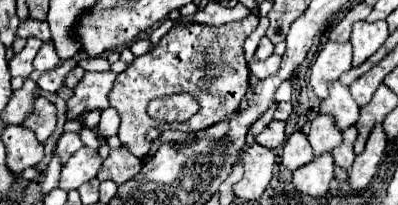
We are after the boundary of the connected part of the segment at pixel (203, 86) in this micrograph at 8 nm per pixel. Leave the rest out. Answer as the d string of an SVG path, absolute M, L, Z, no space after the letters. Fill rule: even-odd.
M186 24L186 26L174 26L162 40L156 48L152 48L150 52L146 52L144 56L136 58L122 74L116 76L116 82L108 94L108 102L112 108L118 110L120 118L122 118L122 124L120 124L120 132L118 132L118 138L122 142L122 146L126 146L134 156L138 158L144 158L150 150L150 142L146 140L146 132L152 128L152 126L158 126L158 128L166 128L168 124L160 126L156 122L148 124L148 114L146 114L146 106L150 100L154 98L160 98L160 96L166 96L166 94L174 94L174 92L200 92L200 122L192 122L192 132L200 132L200 130L206 130L210 128L212 124L228 118L230 114L234 114L242 102L242 98L246 96L248 92L248 76L250 76L250 70L248 70L248 64L244 60L244 40L254 32L254 28L258 24L240 24L242 30L238 30L238 34L230 34L228 30L230 24L222 24L222 26L204 26L204 24Z

